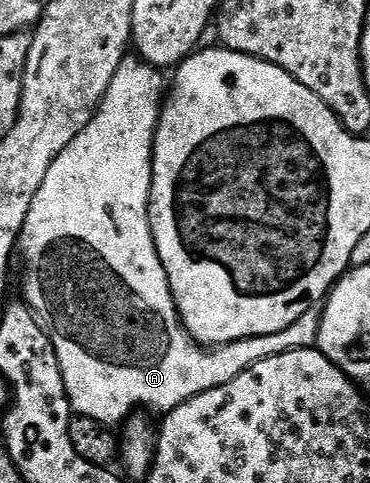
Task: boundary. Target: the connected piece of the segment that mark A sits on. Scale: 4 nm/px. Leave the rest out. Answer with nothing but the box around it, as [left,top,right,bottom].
[18,56,321,428]

